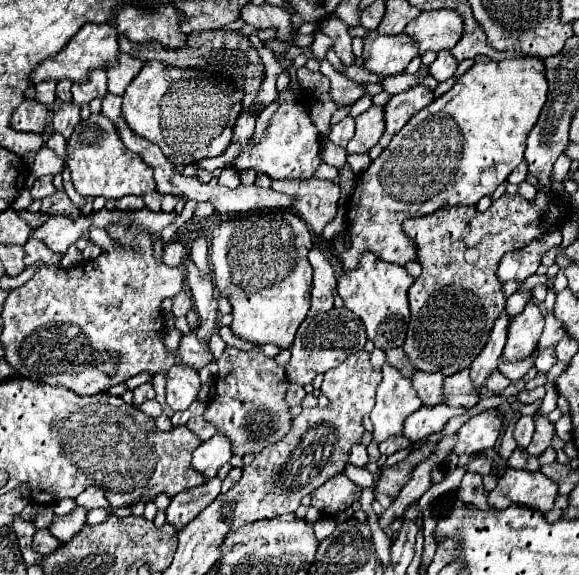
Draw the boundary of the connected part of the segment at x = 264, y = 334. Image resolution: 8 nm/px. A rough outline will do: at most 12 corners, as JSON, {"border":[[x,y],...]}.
{"border":[[290,210],[216,224],[210,262],[238,338],[290,348],[312,246]]}

